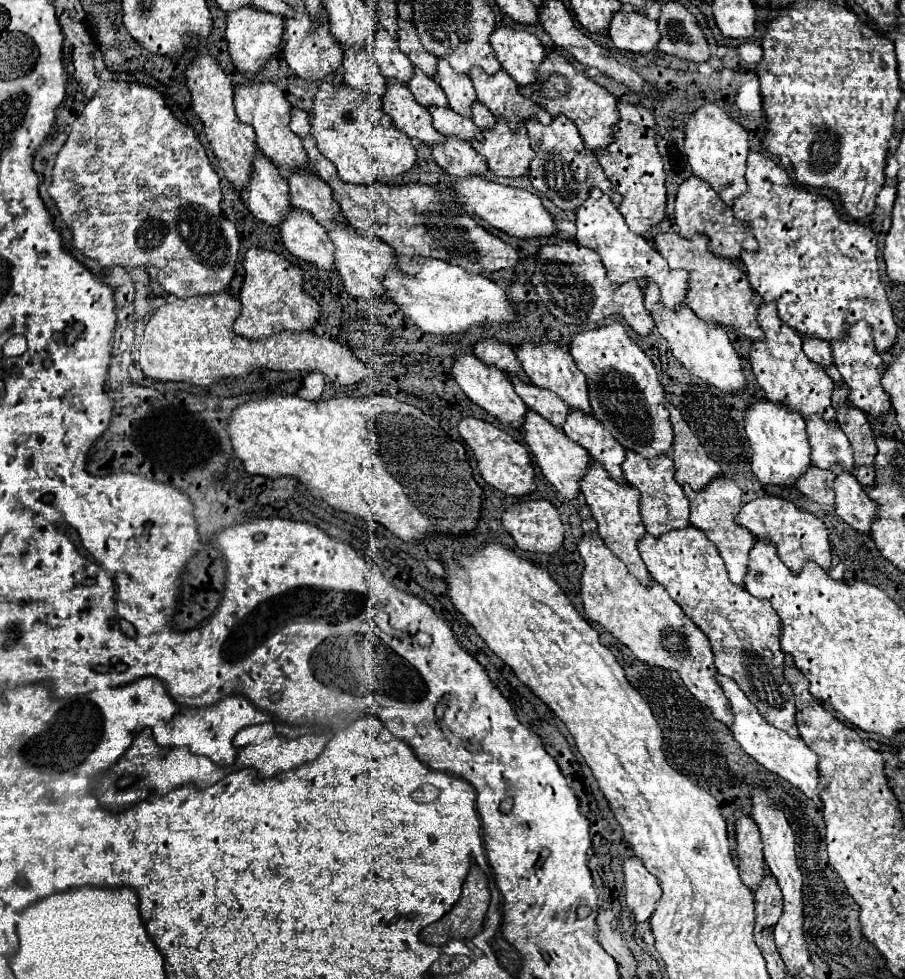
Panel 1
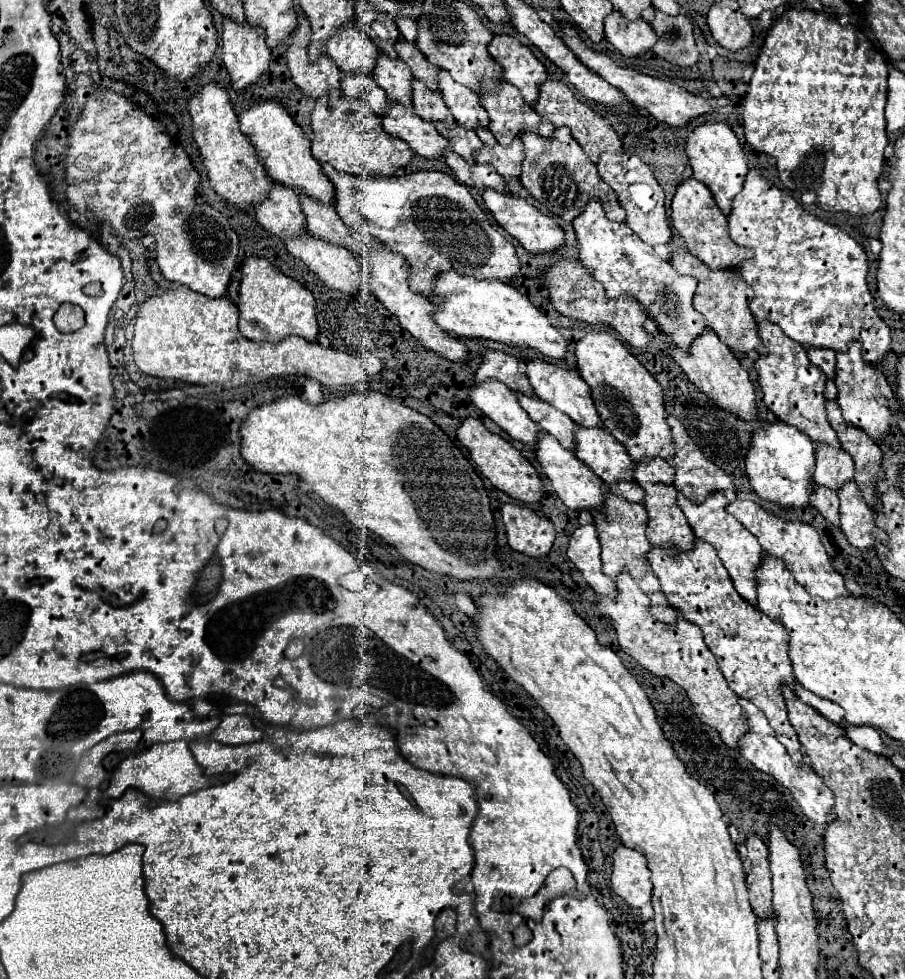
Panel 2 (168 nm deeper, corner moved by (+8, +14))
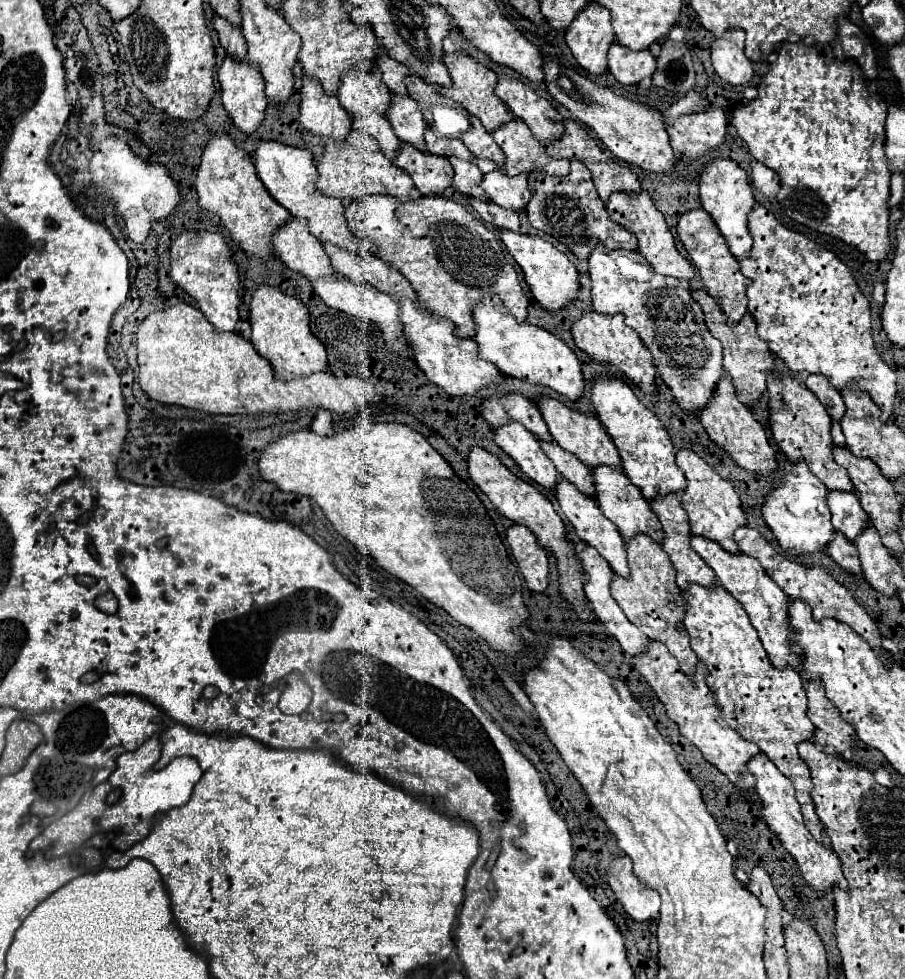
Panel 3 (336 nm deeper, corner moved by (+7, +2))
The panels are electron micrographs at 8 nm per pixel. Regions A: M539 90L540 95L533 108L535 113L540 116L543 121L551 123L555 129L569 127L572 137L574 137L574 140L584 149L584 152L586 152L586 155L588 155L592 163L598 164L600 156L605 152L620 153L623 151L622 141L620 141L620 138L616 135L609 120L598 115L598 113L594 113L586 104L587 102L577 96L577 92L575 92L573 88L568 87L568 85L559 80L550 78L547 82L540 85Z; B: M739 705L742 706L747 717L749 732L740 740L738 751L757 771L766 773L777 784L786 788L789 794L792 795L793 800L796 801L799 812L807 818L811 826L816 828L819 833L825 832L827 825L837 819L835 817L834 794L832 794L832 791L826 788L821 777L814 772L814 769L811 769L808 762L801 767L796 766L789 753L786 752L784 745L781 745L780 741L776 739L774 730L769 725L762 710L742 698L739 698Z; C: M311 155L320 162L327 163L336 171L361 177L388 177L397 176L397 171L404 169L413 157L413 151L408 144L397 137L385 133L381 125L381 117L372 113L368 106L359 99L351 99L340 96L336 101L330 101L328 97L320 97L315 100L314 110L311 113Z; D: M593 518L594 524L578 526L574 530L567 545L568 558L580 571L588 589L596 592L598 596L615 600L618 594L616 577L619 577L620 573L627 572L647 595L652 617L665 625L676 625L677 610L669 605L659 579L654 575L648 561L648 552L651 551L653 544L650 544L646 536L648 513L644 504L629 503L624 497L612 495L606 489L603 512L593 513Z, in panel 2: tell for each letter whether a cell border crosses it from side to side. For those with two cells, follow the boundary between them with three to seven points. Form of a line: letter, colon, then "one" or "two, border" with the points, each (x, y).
A: one
B: one
C: one
D: two, border (594, 524), (600, 544), (602, 571), (614, 580)

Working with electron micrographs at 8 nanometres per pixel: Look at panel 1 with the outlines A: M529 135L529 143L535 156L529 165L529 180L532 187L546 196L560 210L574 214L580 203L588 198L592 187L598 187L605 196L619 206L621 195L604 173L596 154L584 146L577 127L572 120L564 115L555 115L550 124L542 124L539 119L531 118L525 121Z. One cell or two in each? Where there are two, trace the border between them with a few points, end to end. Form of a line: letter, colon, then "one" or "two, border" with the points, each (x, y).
A: one

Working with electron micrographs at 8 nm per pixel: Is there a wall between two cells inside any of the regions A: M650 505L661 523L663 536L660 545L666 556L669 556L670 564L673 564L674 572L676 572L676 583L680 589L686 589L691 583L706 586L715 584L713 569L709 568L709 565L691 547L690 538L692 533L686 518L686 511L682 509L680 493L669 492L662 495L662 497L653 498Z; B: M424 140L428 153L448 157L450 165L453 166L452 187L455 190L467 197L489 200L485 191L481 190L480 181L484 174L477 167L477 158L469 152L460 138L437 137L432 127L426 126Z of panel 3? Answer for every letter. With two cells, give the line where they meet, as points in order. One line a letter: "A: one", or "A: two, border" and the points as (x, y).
A: one
B: two, border (448, 157), (453, 155), (468, 160), (475, 160)

